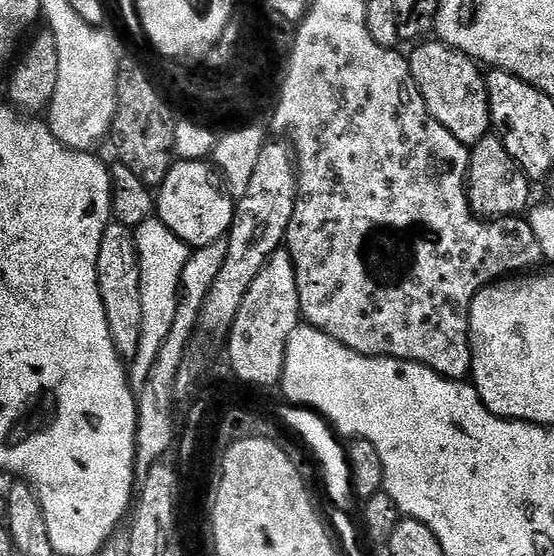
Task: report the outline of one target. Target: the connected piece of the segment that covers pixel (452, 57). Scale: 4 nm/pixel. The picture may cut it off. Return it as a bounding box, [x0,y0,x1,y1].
[408,40,492,148]

